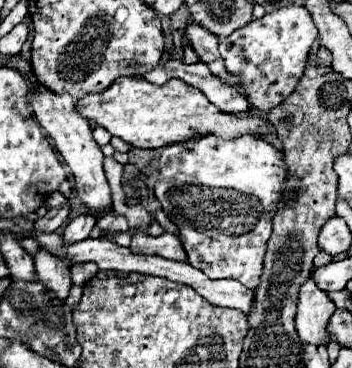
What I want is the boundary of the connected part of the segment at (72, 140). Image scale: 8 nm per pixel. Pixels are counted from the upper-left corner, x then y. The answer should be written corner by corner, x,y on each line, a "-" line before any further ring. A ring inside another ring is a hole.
35,81
33,93
31,93
31,107
39,121
39,125
49,133
49,137
55,141
57,151
65,159
65,163
71,167
71,173
75,177
75,189
79,199
87,209
91,209
95,215
105,215
113,211
111,201
111,187
105,177
103,169
103,151
93,139
93,129
87,119
83,119
79,113
75,113
75,99
69,93
51,93
45,85
39,85

